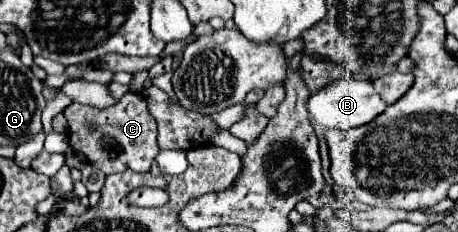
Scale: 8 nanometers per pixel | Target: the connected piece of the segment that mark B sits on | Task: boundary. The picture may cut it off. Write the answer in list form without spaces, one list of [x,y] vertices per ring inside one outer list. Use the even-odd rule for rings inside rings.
[[[341,79],[325,89],[317,91],[315,95],[309,97],[309,115],[315,123],[327,127],[327,129],[355,129],[361,125],[371,123],[379,113],[387,109],[385,101],[375,93],[373,85],[367,81],[351,81],[351,79]]]

